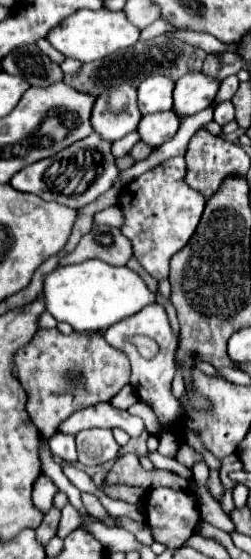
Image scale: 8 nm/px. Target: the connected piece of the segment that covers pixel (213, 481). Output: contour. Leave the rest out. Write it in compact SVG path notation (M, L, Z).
M209 469L207 489L209 489L209 493L211 493L217 501L221 501L223 493L225 493L225 487L223 487L223 483L221 483L221 479L219 479L219 471L217 471L217 469Z

